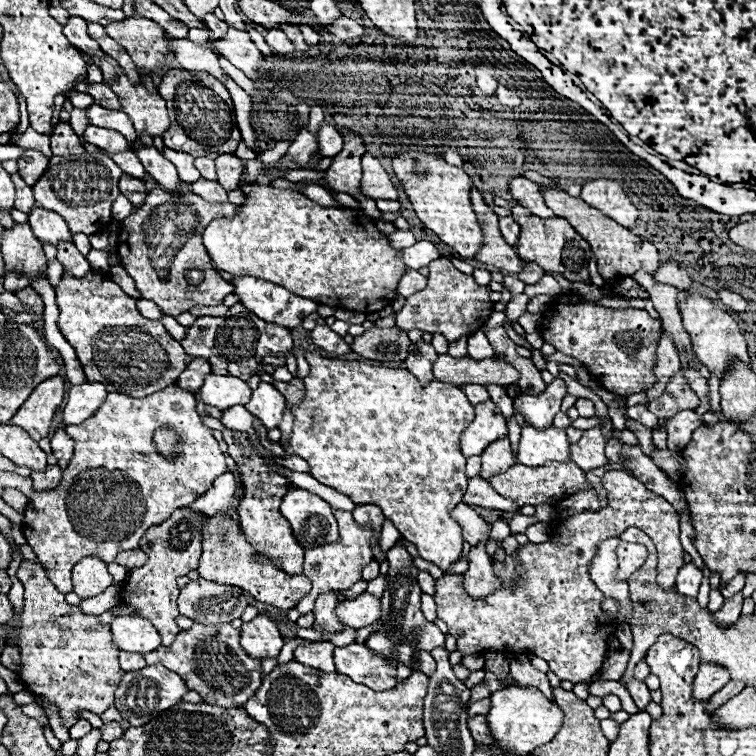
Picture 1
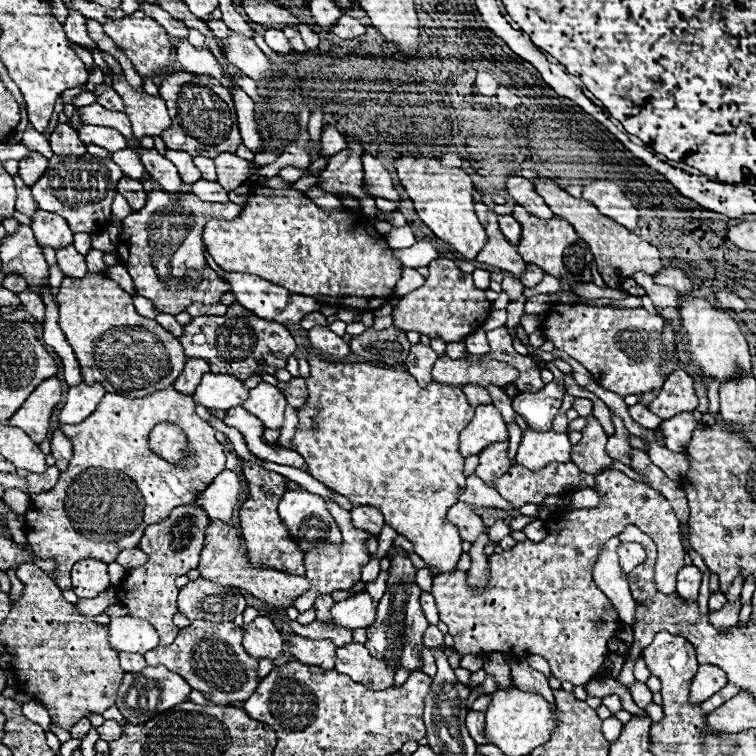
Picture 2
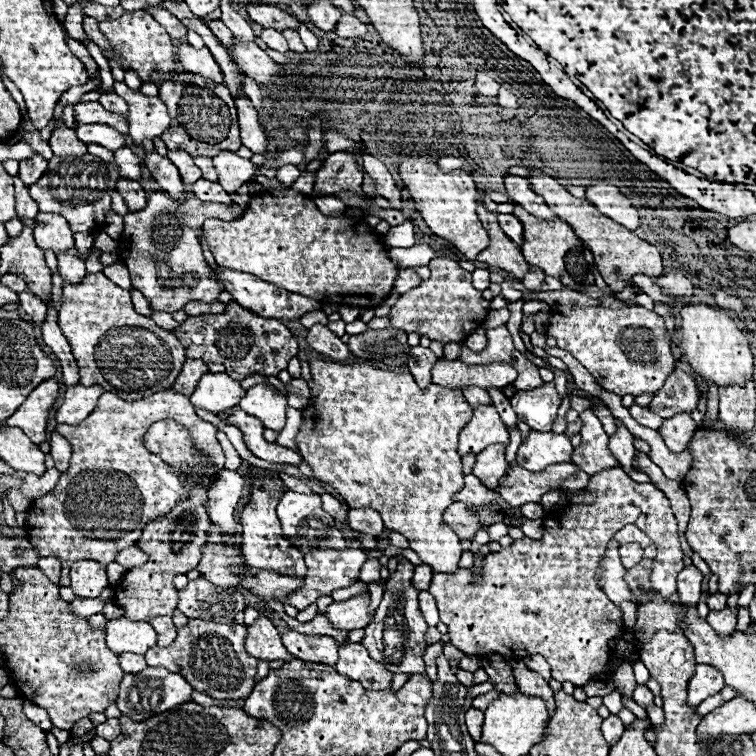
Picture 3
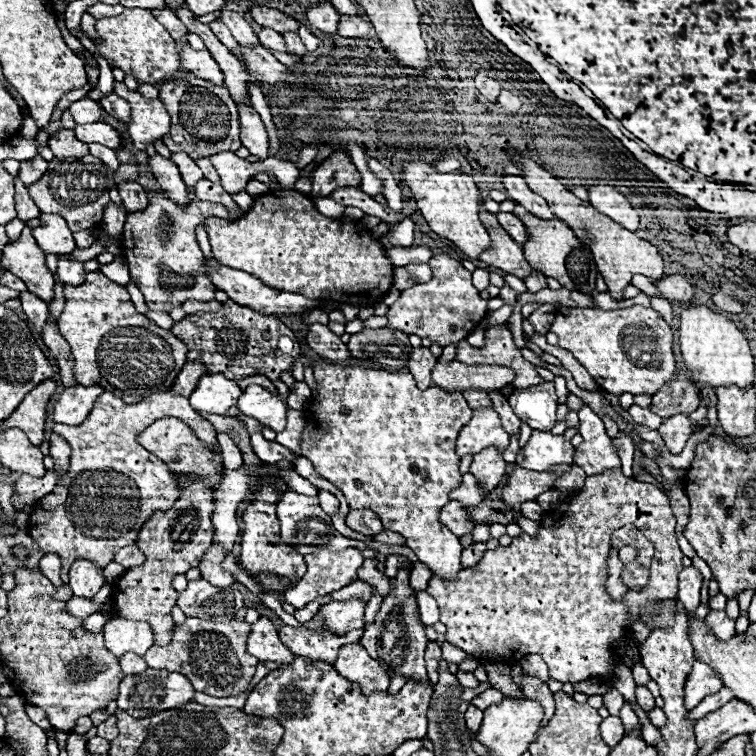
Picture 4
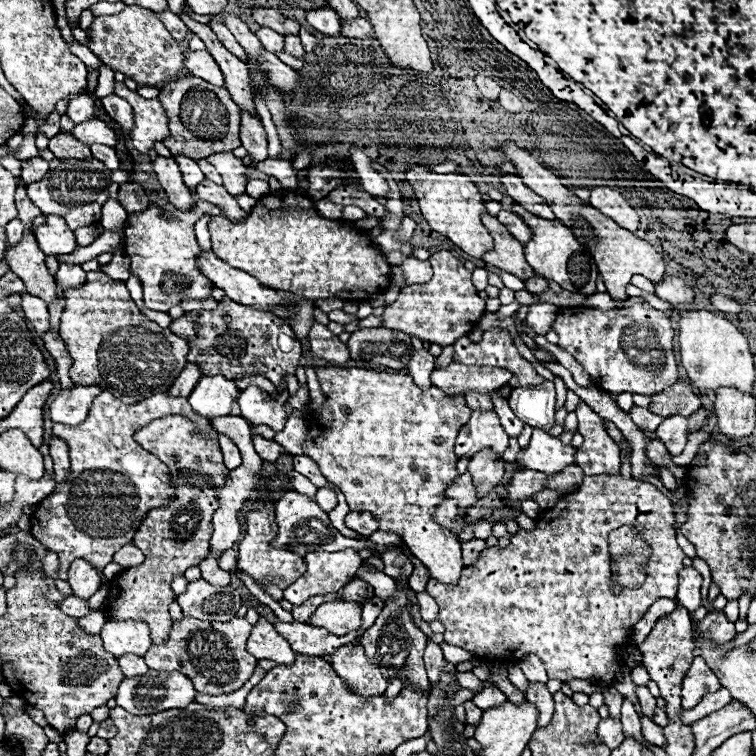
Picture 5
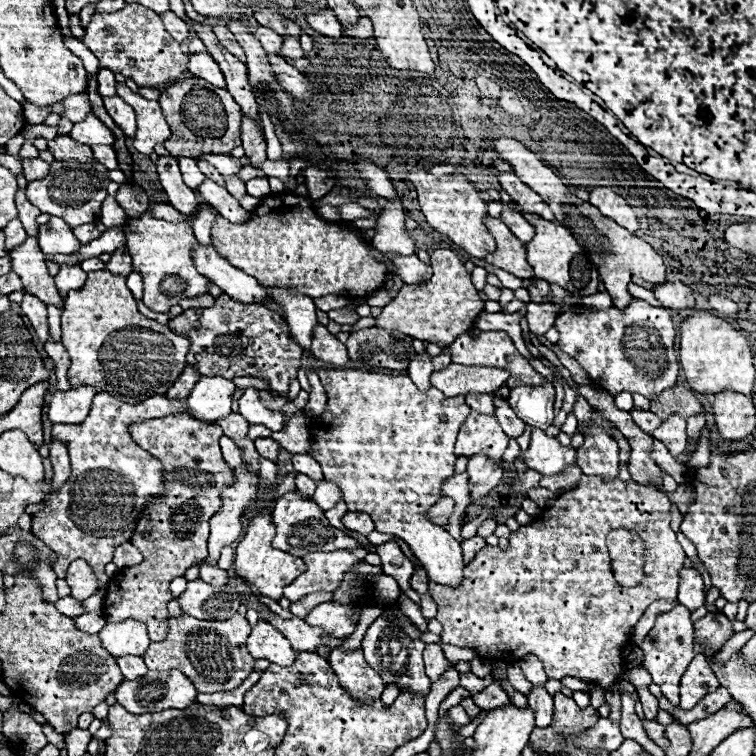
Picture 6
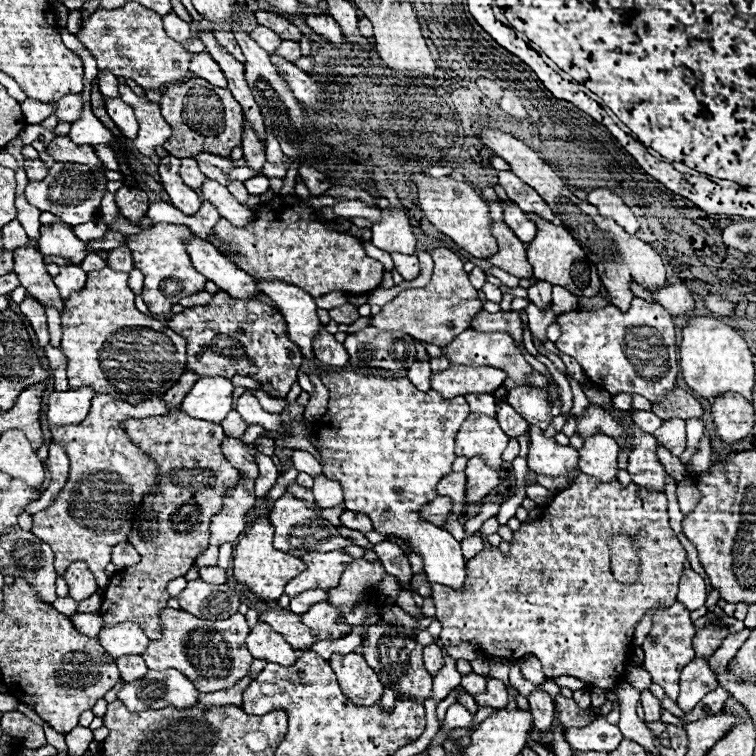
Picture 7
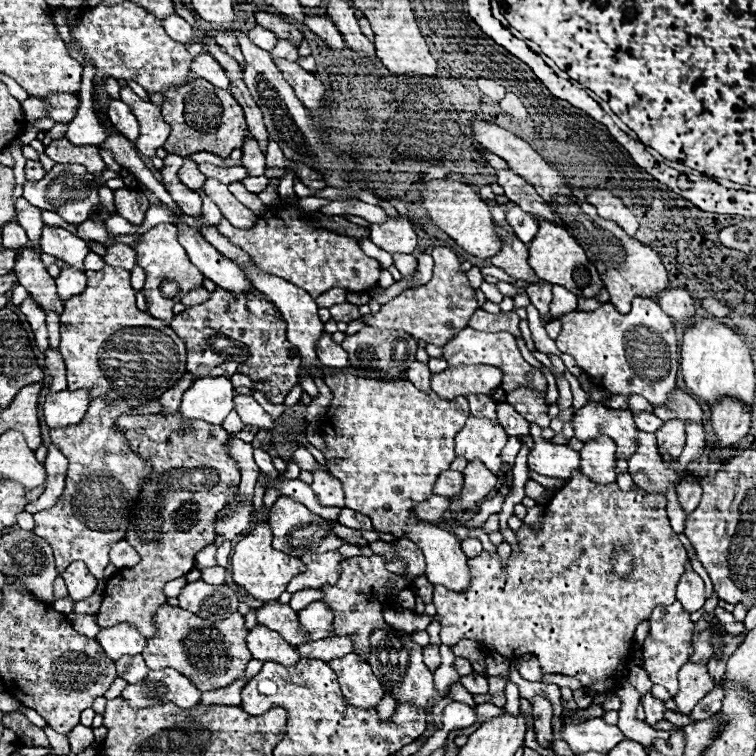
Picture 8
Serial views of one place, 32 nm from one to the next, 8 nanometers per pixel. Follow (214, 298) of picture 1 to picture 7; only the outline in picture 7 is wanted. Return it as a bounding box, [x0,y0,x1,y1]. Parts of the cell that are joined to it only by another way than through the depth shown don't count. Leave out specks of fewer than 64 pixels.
[128,222,206,320]

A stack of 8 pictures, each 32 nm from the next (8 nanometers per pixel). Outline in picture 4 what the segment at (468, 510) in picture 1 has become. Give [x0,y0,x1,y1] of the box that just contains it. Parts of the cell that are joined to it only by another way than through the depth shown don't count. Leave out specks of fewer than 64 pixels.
[440,500,476,536]

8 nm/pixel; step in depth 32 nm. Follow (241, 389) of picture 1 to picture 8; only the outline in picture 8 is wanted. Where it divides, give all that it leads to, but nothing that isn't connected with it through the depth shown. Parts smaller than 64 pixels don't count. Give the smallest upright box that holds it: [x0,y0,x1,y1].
[180,376,234,426]

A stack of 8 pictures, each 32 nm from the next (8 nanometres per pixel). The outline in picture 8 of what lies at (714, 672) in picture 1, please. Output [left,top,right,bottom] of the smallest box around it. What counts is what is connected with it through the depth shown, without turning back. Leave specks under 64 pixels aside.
[674,664,714,714]

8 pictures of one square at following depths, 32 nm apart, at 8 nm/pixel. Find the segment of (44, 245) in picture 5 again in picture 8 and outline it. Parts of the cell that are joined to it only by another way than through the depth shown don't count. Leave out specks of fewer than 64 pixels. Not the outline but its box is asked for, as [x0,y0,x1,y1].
[40,226,90,270]

